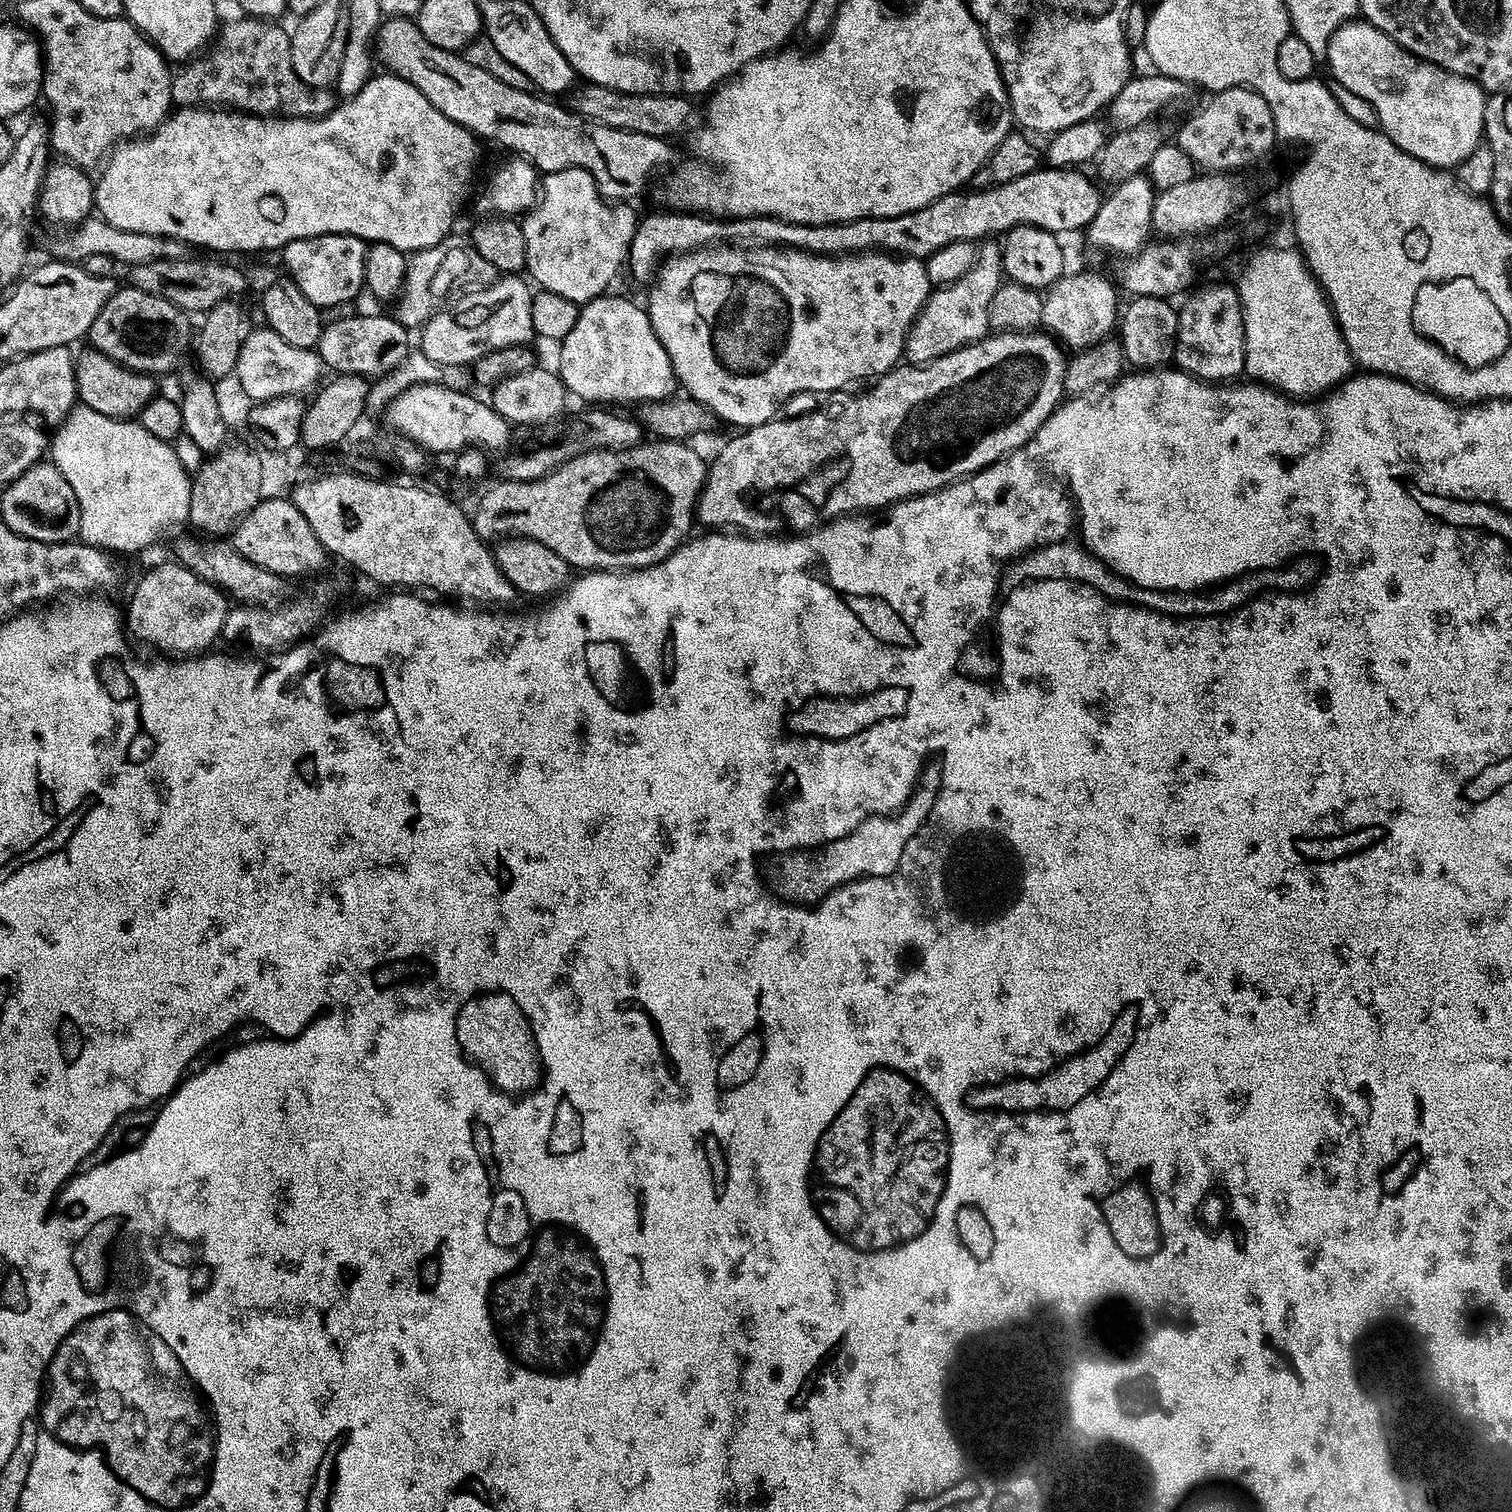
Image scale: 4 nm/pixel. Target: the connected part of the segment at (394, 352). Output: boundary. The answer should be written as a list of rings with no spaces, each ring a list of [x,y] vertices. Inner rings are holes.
[[[392,314],[388,316],[344,316],[341,320],[329,319],[325,323],[315,351],[320,353],[321,365],[325,369],[333,368],[333,373],[377,378],[394,371],[408,356],[410,353],[408,336],[410,336],[409,329],[403,328]]]

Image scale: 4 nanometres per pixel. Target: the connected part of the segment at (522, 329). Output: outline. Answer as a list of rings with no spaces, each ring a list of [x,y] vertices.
[[[520,274],[501,275],[493,284],[487,284],[485,288],[465,291],[465,296],[457,302],[453,308],[441,307],[419,329],[419,351],[435,366],[441,364],[465,364],[471,366],[486,354],[494,350],[502,350],[506,346],[518,346],[519,344],[531,345],[534,340],[532,323],[530,322],[530,306],[532,305],[533,289],[528,289],[529,281]]]

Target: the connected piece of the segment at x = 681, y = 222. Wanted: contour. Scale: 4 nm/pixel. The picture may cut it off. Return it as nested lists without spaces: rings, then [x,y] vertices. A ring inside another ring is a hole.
[[[1041,166],[1036,171],[1026,174],[1022,178],[1014,178],[1014,182],[1006,182],[1005,184],[997,184],[995,188],[981,188],[979,190],[957,190],[946,194],[942,198],[938,198],[934,202],[930,202],[930,206],[926,206],[922,210],[913,212],[912,214],[902,214],[901,216],[875,216],[874,218],[862,218],[861,220],[851,220],[845,224],[791,224],[785,220],[778,220],[774,216],[741,216],[739,218],[713,218],[707,214],[693,214],[691,212],[681,212],[679,210],[667,210],[668,212],[656,212],[653,216],[648,216],[639,221],[636,226],[636,233],[632,239],[632,244],[628,248],[628,259],[626,261],[627,271],[632,271],[632,276],[638,283],[647,285],[649,281],[656,275],[656,269],[660,267],[662,261],[670,256],[676,255],[677,252],[692,252],[695,248],[702,248],[705,246],[716,246],[721,242],[727,242],[732,246],[783,246],[785,248],[800,248],[803,252],[819,252],[821,256],[839,256],[841,254],[851,254],[854,252],[870,252],[873,250],[883,250],[901,256],[915,256],[917,258],[926,258],[930,254],[934,254],[934,250],[938,250],[942,246],[950,246],[950,242],[962,242],[963,240],[970,240],[973,242],[983,241],[985,238],[996,238],[1001,234],[1008,232],[1011,228],[1017,228],[1023,224],[1030,226],[1038,226],[1047,232],[1054,232],[1057,234],[1065,234],[1064,232],[1076,232],[1087,229],[1088,223],[1094,218],[1094,214],[1098,214],[1100,209],[1100,202],[1102,199],[1102,192],[1099,192],[1097,181],[1091,175],[1088,176],[1084,170],[1077,170],[1075,168],[1053,168],[1051,166]]]

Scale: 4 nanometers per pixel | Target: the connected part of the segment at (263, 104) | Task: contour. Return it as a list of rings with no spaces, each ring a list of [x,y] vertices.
[[[247,14],[239,18],[225,28],[223,25],[207,51],[187,61],[181,67],[184,69],[173,75],[173,105],[223,106],[254,116],[301,116],[315,120],[335,110],[338,96],[331,87],[311,88],[294,74],[294,62],[290,58],[292,38],[276,25],[279,23]]]

